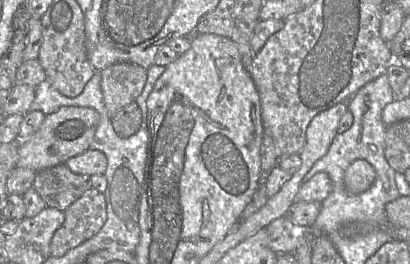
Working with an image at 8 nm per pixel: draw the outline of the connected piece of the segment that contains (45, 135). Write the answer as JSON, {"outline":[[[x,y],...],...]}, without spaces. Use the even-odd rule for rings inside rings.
{"outline":[[[62,106],[45,115],[39,129],[29,139],[18,141],[16,166],[38,172],[65,163],[90,148],[99,121],[98,112],[90,107]]]}

